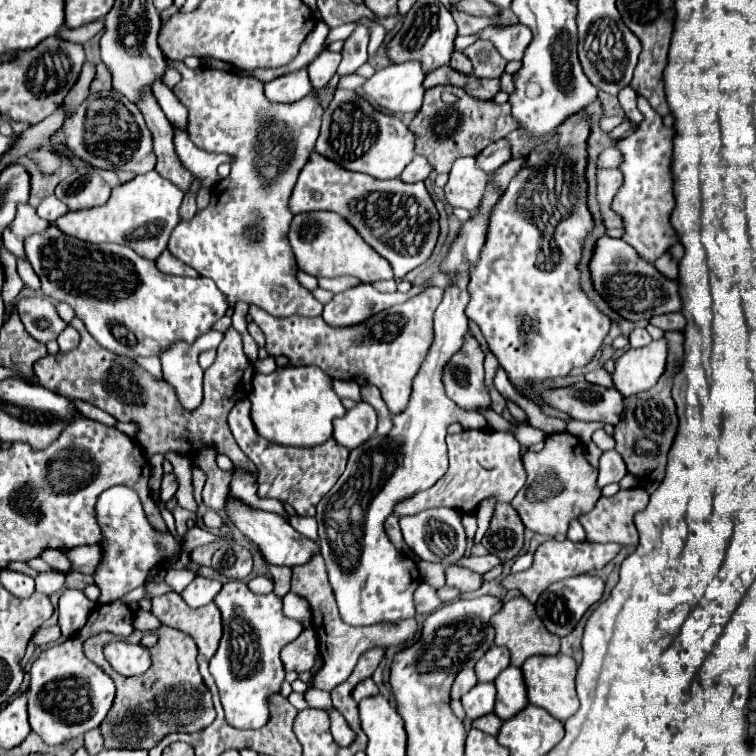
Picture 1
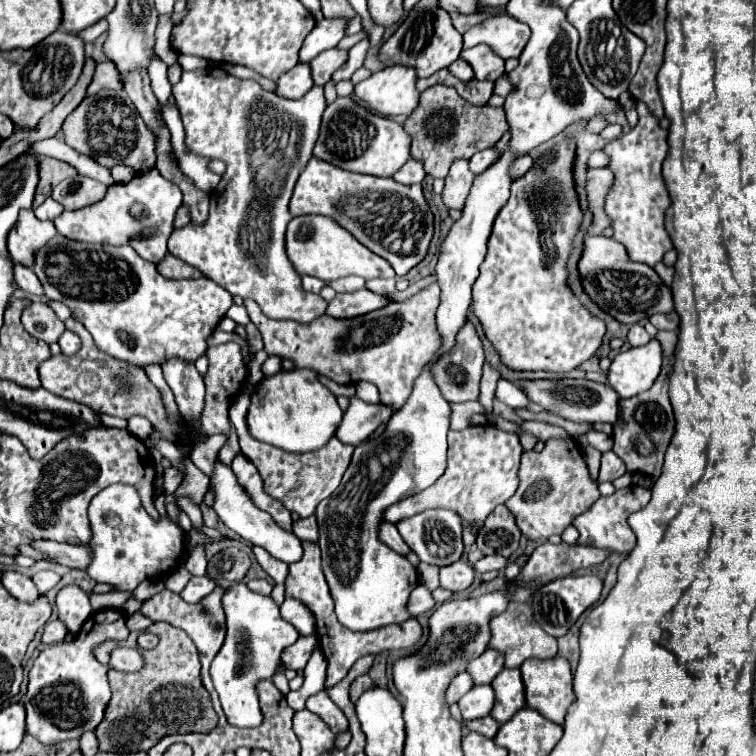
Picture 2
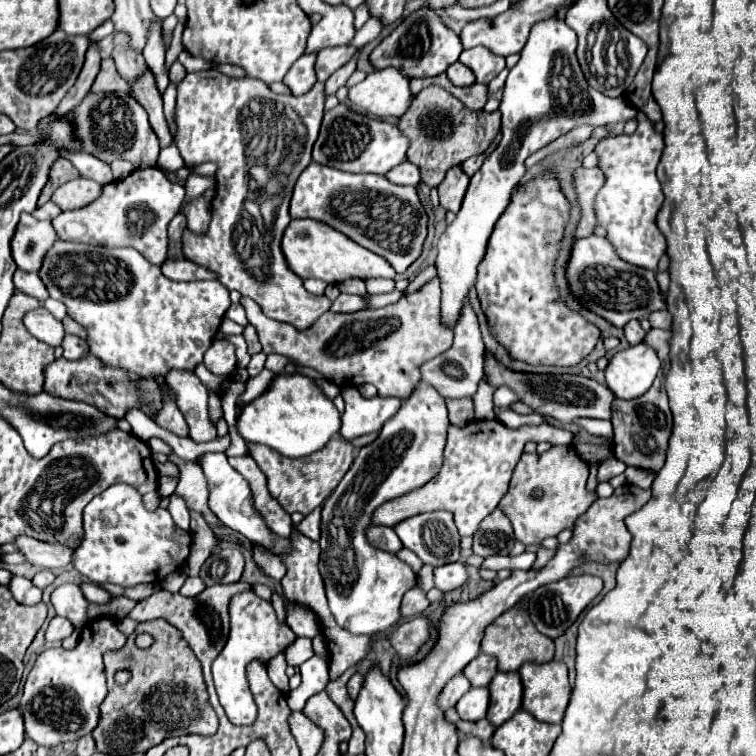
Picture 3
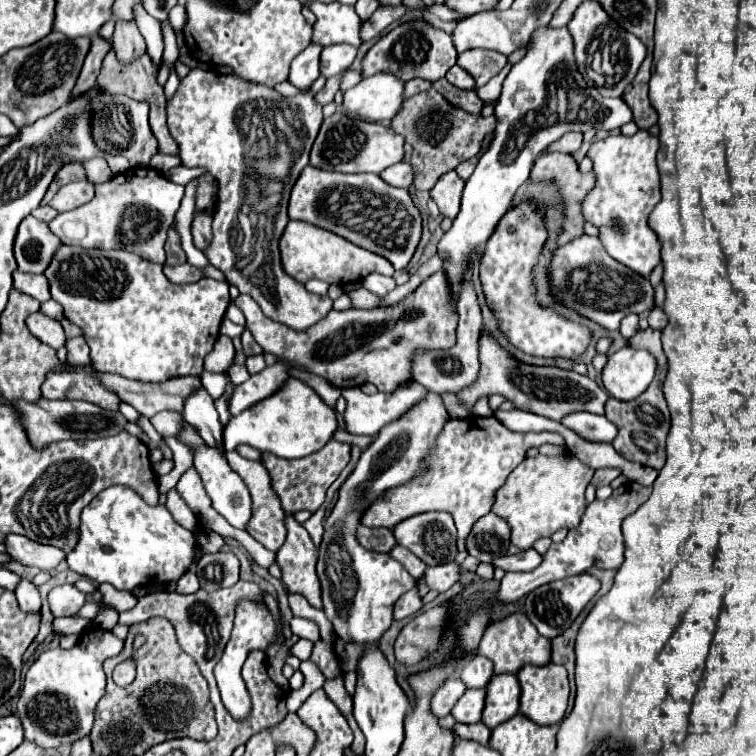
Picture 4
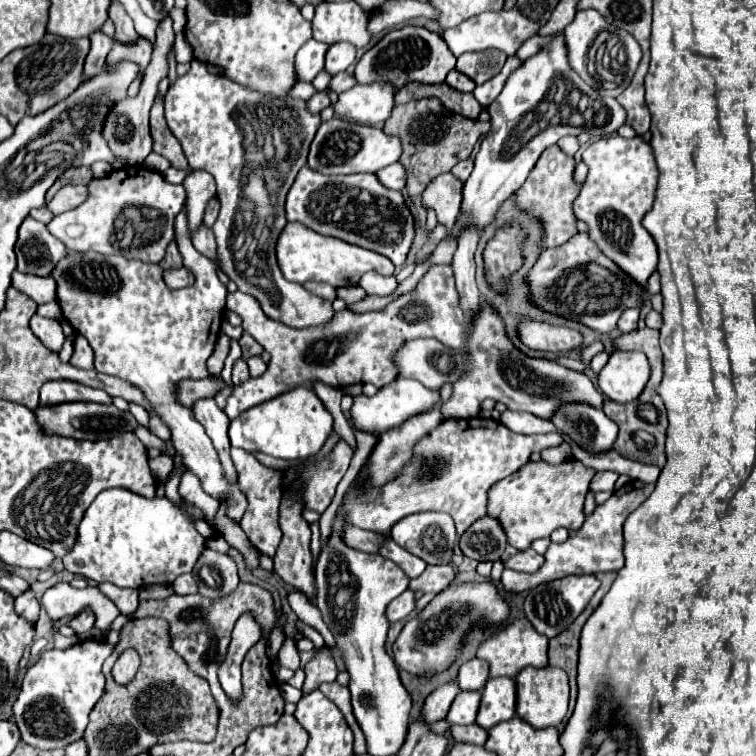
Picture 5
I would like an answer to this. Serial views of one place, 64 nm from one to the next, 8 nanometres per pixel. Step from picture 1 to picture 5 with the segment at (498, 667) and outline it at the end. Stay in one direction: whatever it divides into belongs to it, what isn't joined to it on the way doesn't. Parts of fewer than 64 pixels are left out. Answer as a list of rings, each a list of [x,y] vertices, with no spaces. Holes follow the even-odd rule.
[[[472,658],[460,666],[458,686],[460,690],[482,690],[488,680],[488,664],[484,660]]]

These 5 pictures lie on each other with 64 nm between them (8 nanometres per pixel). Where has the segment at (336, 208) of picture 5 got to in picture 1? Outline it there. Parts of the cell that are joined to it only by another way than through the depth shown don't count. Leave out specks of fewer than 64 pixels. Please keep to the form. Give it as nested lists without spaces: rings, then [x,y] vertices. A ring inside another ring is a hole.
[[[312,152],[298,176],[290,196],[290,210],[294,214],[316,210],[340,214],[368,246],[390,262],[394,278],[404,278],[410,270],[426,262],[440,232],[438,212],[424,182],[406,184],[398,178],[378,180],[368,174],[344,170],[316,152]]]

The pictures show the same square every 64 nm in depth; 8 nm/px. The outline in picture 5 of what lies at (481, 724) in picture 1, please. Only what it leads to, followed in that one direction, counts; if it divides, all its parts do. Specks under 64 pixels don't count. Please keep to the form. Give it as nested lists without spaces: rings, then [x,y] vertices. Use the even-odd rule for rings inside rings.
[[[468,724],[468,726],[450,726],[450,736],[452,736],[454,742],[482,746],[486,742],[488,734],[478,724]]]

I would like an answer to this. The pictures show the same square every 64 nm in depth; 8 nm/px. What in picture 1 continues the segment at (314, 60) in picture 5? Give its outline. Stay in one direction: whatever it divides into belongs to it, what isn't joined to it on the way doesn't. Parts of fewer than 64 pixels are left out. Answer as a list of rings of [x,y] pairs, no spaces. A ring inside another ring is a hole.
[[[302,68],[298,72],[282,74],[282,76],[274,78],[272,82],[268,82],[264,86],[264,92],[266,92],[268,100],[284,102],[284,104],[304,98],[310,90],[312,90],[312,84],[310,84],[306,68]]]

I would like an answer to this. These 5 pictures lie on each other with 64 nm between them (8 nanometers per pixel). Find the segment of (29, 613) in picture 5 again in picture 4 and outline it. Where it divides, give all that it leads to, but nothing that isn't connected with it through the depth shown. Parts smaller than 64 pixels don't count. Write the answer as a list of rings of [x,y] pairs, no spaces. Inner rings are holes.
[[[22,580],[14,594],[16,594],[20,610],[24,610],[24,612],[38,612],[40,610],[40,594],[32,582]]]

